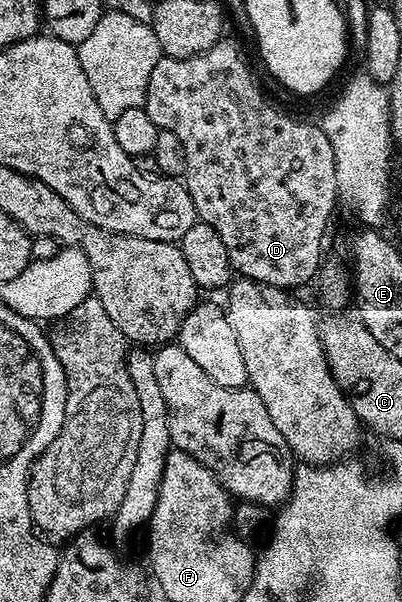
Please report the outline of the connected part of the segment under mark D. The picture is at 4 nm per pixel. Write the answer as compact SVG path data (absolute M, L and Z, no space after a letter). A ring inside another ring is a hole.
M230 38L219 40L209 50L193 58L173 58L162 55L149 76L145 107L149 118L153 118L153 122L159 129L177 134L177 138L181 138L181 146L185 146L185 166L187 167L185 183L187 193L193 198L193 211L202 223L213 226L213 230L221 234L221 242L225 242L225 250L229 250L229 262L232 269L240 277L256 280L258 284L268 284L274 288L296 290L295 288L309 283L310 280L312 283L321 268L319 259L323 256L323 235L326 234L327 223L335 212L335 200L340 199L333 146L327 135L323 133L322 127L318 123L310 124L307 120L294 120L289 113L282 112L259 89L259 84L255 81L255 72L247 65L247 56L243 53L242 46Z

